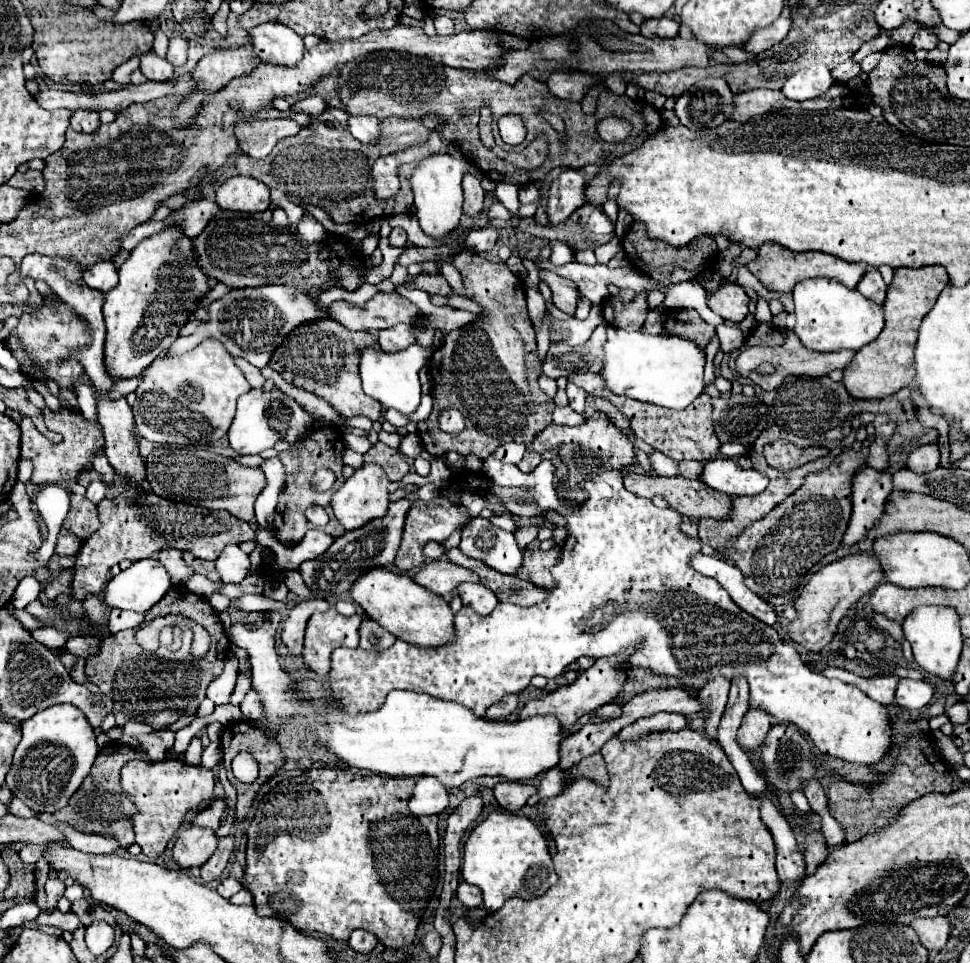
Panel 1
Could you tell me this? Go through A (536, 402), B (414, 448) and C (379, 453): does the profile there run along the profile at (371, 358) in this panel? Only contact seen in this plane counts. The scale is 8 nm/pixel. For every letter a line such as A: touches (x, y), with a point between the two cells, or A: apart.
A: touches (429, 358)
B: apart
C: apart

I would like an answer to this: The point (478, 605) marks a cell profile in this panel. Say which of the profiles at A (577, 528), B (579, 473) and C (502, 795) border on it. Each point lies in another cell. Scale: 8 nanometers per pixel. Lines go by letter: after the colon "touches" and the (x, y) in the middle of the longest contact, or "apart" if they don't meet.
A: touches (479, 612)
B: apart
C: apart

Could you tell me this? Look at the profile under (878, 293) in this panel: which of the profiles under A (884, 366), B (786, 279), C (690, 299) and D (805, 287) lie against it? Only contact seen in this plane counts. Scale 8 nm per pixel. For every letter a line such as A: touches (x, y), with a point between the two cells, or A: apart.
A: touches (885, 294)
B: touches (860, 277)
C: apart
D: touches (868, 296)

